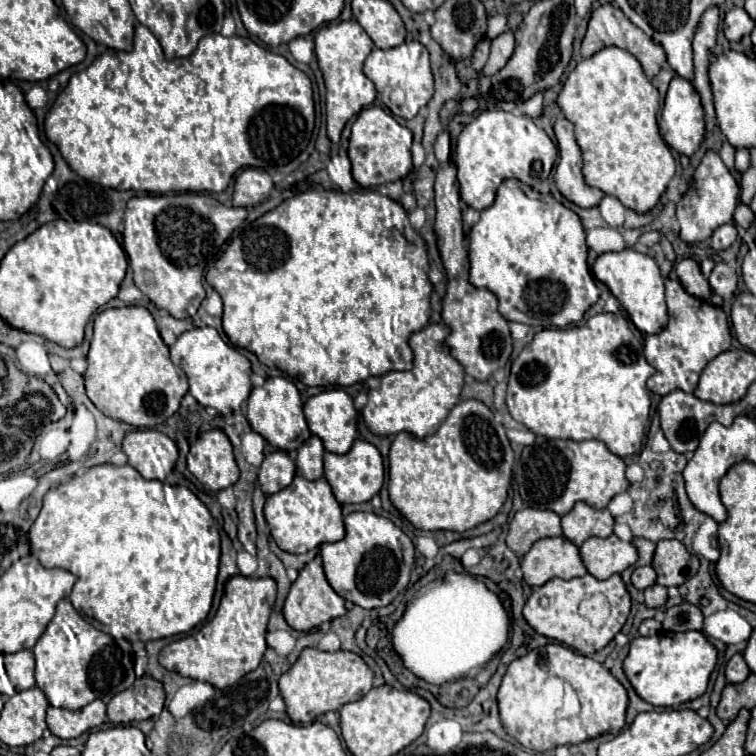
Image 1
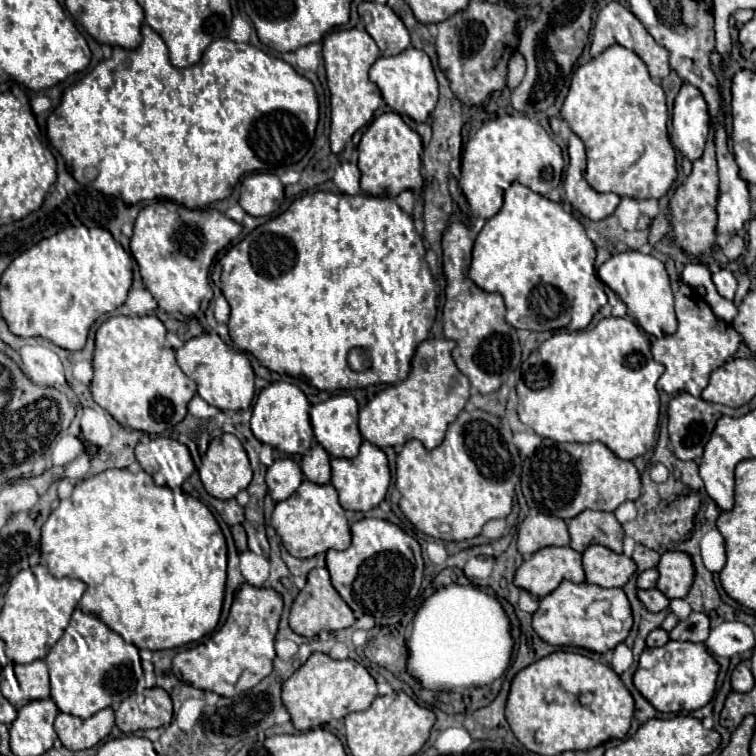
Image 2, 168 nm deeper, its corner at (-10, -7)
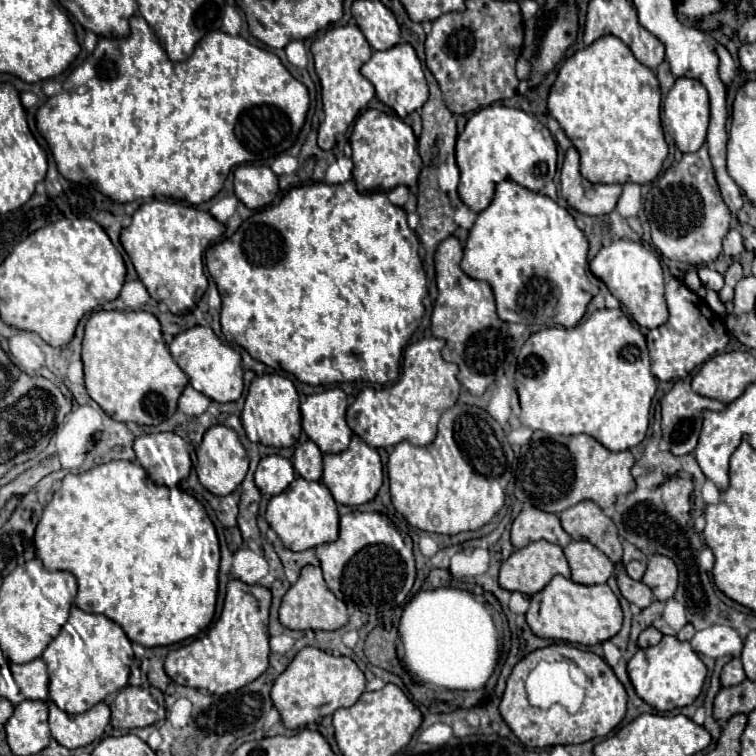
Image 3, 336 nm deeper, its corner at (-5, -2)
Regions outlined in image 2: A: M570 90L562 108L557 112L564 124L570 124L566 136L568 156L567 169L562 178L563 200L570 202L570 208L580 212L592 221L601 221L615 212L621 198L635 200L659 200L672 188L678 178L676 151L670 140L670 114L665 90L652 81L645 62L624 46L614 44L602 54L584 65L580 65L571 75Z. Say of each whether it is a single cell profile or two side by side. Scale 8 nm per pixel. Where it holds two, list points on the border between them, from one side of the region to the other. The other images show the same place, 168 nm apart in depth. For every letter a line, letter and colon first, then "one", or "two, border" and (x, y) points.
A: two, border (570, 131), (572, 130), (584, 145), (585, 179), (597, 191), (613, 192), (621, 197)

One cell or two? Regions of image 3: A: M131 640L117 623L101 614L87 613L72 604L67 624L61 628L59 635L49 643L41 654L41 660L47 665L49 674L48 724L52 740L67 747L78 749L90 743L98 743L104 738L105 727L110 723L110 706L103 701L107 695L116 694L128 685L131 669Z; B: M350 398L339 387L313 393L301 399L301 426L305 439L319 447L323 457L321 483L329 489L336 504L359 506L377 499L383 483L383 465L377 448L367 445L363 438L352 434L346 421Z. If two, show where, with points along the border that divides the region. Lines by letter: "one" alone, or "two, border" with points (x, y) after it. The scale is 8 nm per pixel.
A: two, border (50, 700), (70, 714), (83, 712), (97, 702), (102, 702)
B: two, border (352, 434), (345, 449), (339, 452), (324, 454)

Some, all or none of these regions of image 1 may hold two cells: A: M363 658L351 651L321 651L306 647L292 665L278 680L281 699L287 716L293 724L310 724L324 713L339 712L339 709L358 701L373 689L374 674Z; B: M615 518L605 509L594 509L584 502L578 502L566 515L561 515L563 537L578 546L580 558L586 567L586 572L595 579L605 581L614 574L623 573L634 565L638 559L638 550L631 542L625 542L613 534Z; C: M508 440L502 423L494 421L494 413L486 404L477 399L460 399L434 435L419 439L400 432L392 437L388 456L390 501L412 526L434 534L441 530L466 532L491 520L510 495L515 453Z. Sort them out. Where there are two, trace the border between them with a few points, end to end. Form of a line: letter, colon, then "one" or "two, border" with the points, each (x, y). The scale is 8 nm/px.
A: one
B: two, border (613, 534), (605, 537), (590, 536), (578, 547)
C: one

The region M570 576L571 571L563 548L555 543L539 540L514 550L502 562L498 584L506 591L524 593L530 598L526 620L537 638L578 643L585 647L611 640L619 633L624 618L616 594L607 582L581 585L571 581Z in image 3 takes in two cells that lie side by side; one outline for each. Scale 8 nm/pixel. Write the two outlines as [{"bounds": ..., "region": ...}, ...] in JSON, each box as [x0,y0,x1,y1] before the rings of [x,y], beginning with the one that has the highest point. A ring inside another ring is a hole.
[{"bounds":[498,540,571,596],"region":[[[539,540],[529,543],[522,549],[516,549],[513,554],[502,562],[499,568],[498,584],[506,591],[524,593],[525,596],[532,596],[539,593],[547,586],[555,575],[570,578],[571,571],[563,548],[549,541]]]},{"bounds":[526,575,623,646],"region":[[[555,575],[542,591],[530,598],[526,620],[537,638],[554,639],[556,642],[578,643],[595,646],[611,640],[619,633],[623,622],[623,611],[616,594],[607,582],[598,585],[581,585]]]}]

